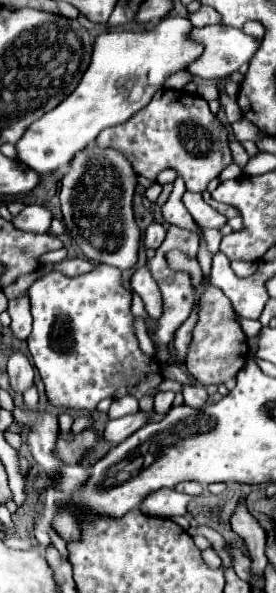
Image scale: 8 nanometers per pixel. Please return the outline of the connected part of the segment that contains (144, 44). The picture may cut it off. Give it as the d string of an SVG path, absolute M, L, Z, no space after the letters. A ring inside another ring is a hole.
M166 17L146 33L106 31L98 35L90 67L86 69L82 81L58 107L26 129L22 139L16 143L16 161L40 175L56 171L78 151L86 149L100 131L128 121L136 111L148 105L154 91L162 87L168 75L186 69L186 65L202 53L202 47L188 39L190 29L192 23L188 19ZM134 85L136 103L130 99Z

